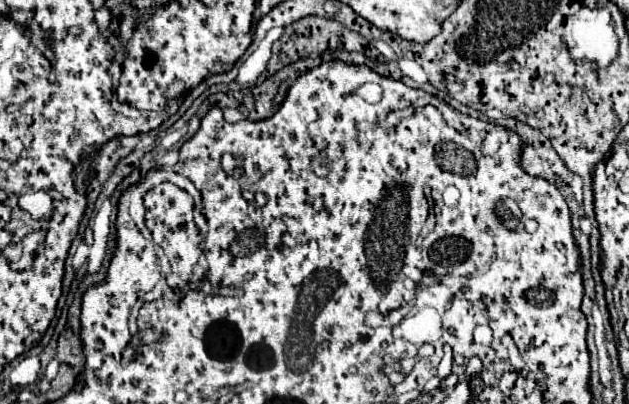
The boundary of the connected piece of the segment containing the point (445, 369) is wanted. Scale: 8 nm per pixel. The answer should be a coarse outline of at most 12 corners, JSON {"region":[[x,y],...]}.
{"region":[[450,346],[444,347],[444,356],[438,366],[440,376],[451,372],[453,352]]}

